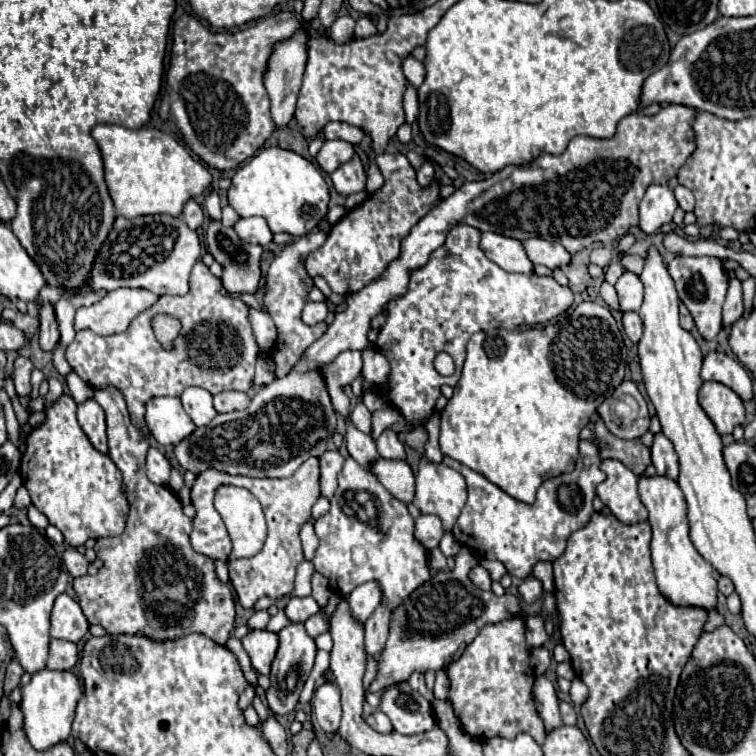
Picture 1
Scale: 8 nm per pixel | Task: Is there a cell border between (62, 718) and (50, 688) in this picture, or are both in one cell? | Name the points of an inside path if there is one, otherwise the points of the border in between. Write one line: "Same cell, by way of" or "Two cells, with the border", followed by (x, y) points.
Same cell, by way of (51, 705)

